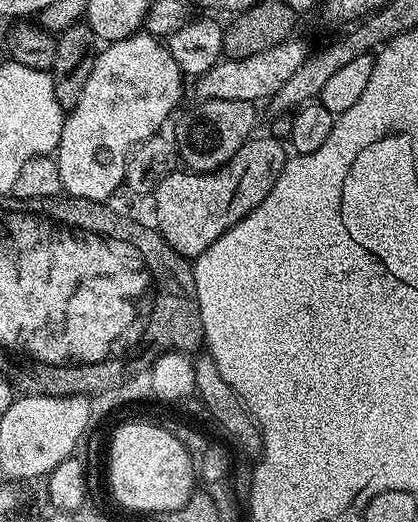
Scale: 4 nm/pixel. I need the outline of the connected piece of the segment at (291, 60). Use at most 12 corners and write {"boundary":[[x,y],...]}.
{"boundary":[[297,36],[246,58],[225,58],[197,98],[273,98],[311,54]]}

